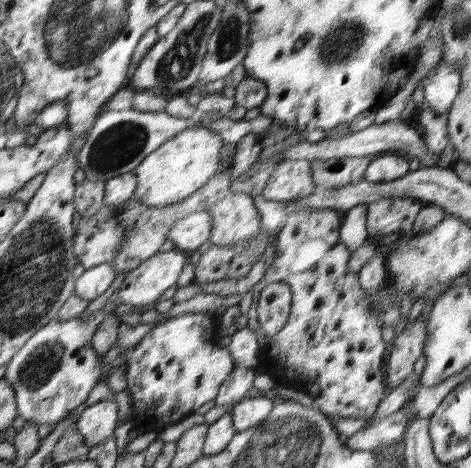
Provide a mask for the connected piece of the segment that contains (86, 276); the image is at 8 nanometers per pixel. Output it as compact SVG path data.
M113 263L86 269L77 282L77 295L89 301L103 296L115 282L118 270Z

